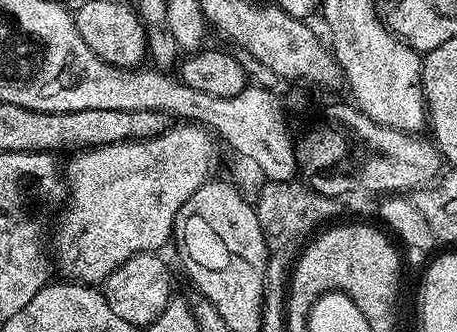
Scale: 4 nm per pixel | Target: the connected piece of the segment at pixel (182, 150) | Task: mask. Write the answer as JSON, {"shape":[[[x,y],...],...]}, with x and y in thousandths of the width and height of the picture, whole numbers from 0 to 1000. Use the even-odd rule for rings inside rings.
{"shape":[[[385,373],[359,404],[346,407],[344,416],[317,416],[311,428],[252,428],[239,440],[193,446],[182,458],[168,461],[164,470],[151,473],[158,476],[149,488],[149,524],[144,512],[144,572],[149,560],[151,633],[133,651],[131,696],[125,705],[120,696],[118,705],[118,729],[123,717],[118,789],[127,804],[129,822],[133,813],[140,822],[133,828],[142,840],[164,843],[177,855],[223,855],[278,777],[289,777],[295,765],[348,756],[352,750],[348,741],[359,741],[365,729],[370,738],[372,720],[381,705],[385,654],[398,627],[398,614],[407,614],[407,602],[416,602],[416,590],[425,590],[425,578],[433,578],[433,566],[442,566],[442,554],[457,545],[462,524],[455,521],[462,518],[464,497],[473,488],[473,440],[464,431],[462,413],[466,416],[466,407],[435,373]]]}

